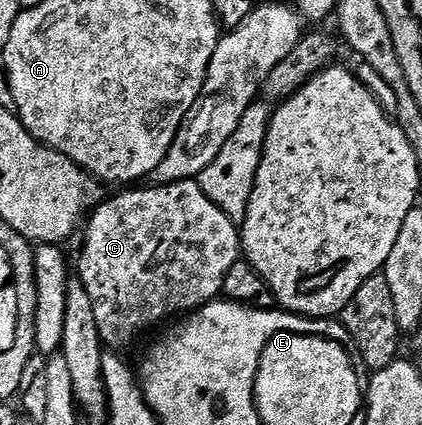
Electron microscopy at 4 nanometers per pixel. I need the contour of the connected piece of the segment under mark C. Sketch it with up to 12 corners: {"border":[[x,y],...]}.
{"border":[[199,181],[102,203],[101,339],[219,299],[242,234]]}

